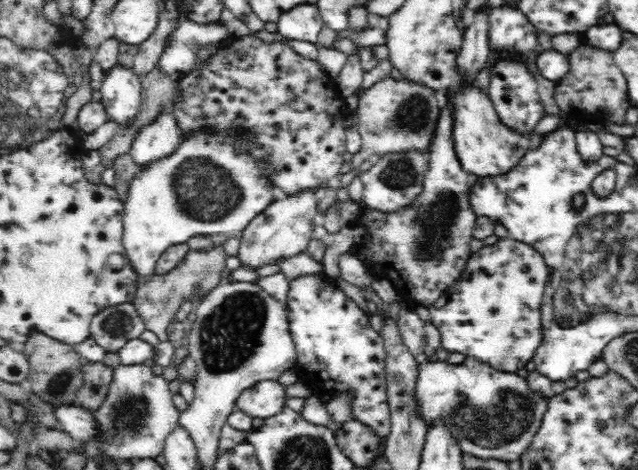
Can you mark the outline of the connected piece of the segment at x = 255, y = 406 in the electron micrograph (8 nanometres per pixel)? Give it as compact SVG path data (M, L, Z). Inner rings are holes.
M266 380L245 389L235 402L235 408L264 420L282 413L287 408L286 401L288 401L286 385Z

